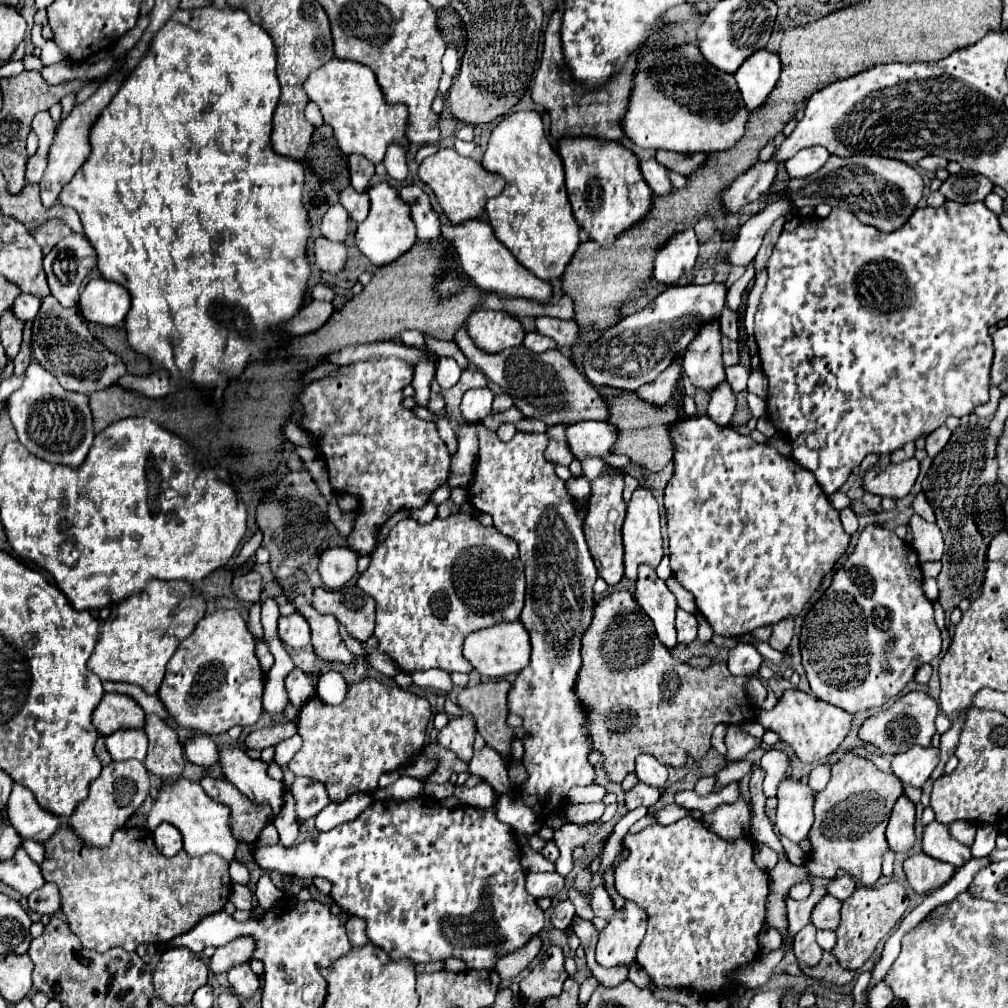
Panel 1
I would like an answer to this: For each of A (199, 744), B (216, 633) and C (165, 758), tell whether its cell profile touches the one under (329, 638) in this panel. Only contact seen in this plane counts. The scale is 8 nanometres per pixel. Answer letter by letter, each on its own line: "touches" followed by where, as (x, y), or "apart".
A: apart
B: apart
C: apart

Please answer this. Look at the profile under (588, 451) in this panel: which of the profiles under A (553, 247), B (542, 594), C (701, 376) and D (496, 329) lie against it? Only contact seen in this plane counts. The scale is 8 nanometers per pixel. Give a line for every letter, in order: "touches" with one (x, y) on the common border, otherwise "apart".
A: apart
B: apart
C: apart
D: apart

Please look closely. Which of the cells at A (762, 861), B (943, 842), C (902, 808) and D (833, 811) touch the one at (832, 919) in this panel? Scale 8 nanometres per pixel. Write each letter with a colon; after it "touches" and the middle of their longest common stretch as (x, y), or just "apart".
A: apart
B: apart
C: apart
D: apart

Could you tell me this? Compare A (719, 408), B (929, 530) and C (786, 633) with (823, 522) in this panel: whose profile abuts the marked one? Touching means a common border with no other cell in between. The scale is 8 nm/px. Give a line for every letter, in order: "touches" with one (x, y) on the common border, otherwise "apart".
A: touches (714, 422)
B: apart
C: touches (783, 619)

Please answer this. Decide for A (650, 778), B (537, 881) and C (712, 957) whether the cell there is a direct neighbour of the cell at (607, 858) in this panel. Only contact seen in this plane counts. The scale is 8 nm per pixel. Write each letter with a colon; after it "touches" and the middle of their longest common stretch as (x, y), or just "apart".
A: apart
B: apart
C: touches (623, 841)

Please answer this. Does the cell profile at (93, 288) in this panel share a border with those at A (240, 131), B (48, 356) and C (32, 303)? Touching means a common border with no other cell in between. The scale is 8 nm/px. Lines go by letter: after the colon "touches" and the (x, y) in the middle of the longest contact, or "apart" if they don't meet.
A: touches (125, 288)
B: touches (82, 315)
C: apart

